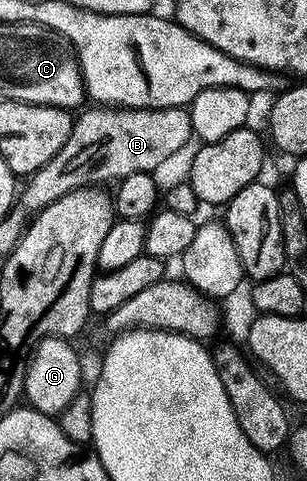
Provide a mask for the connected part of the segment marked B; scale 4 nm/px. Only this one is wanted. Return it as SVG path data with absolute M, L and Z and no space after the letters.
M95 104L90 108L92 110L84 109L84 114L75 118L69 140L65 140L65 148L26 179L27 187L21 190L21 206L23 202L25 209L38 212L61 200L61 196L70 190L107 184L103 182L115 184L133 172L158 171L158 166L165 165L193 138L191 111L181 106L160 110L124 110Z

